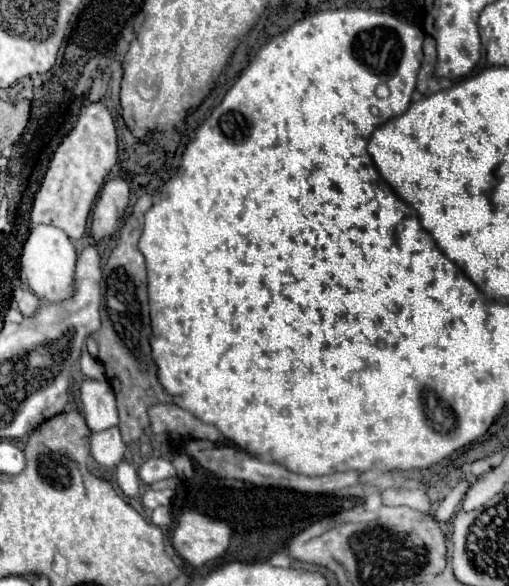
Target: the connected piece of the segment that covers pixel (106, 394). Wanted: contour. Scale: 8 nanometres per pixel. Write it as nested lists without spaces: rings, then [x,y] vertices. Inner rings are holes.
[[[84,380],[80,386],[82,412],[90,432],[102,432],[112,426],[118,426],[118,408],[116,398],[108,382]]]

